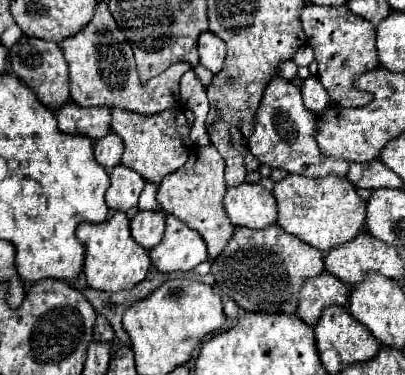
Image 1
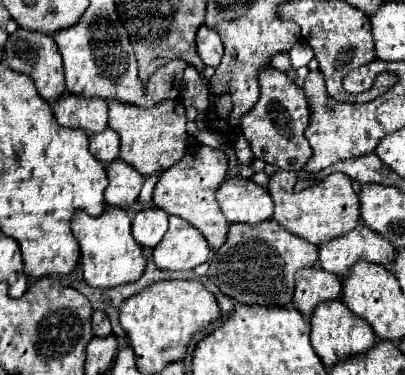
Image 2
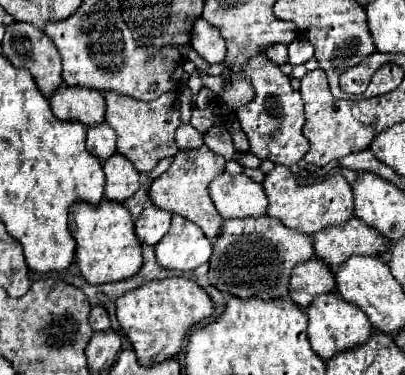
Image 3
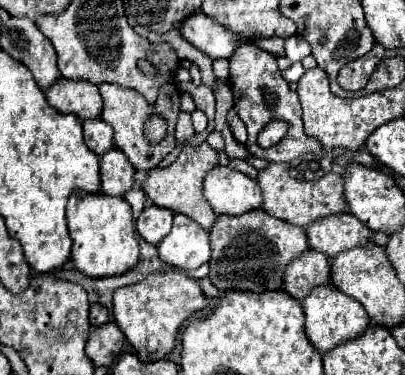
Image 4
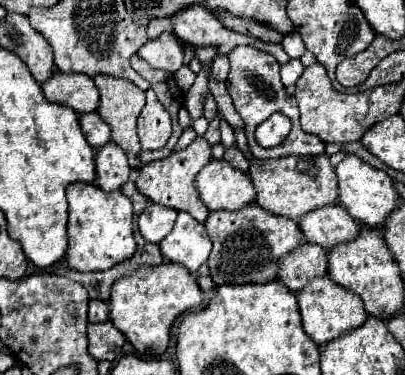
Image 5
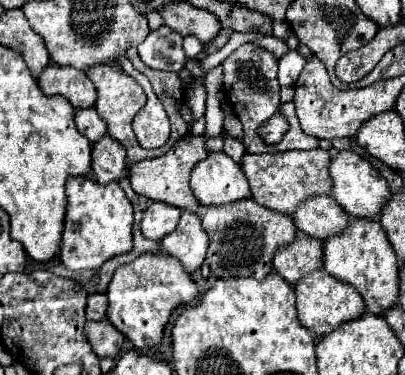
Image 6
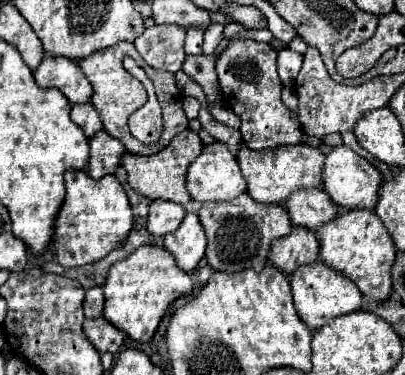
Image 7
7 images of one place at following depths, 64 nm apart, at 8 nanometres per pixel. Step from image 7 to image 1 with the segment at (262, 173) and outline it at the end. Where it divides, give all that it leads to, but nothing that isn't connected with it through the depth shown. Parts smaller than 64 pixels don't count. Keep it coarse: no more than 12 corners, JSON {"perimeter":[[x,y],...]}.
{"perimeter":[[346,176],[274,184],[288,234],[328,250],[362,232]]}

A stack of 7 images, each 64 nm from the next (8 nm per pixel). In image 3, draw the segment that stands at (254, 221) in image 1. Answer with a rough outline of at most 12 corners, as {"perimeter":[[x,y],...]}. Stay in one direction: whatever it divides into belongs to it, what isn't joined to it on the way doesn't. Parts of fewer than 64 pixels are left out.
{"perimeter":[[222,172],[208,186],[222,218],[266,214],[262,184]]}

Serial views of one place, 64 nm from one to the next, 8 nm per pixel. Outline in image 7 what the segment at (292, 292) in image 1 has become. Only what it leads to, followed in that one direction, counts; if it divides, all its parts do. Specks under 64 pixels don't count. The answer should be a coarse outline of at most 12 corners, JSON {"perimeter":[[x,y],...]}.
{"perimeter":[[206,202],[214,270],[260,270],[292,226],[284,206]]}

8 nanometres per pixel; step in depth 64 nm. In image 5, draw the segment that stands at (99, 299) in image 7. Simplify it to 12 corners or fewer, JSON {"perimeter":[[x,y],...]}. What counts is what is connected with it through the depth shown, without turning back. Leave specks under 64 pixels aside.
{"perimeter":[[90,300],[88,320],[106,322],[108,304]]}

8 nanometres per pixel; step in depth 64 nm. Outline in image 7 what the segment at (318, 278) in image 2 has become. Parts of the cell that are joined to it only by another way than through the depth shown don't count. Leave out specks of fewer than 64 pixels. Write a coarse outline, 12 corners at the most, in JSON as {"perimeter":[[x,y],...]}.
{"perimeter":[[292,226],[272,242],[268,262],[290,274],[318,260],[316,232]]}

